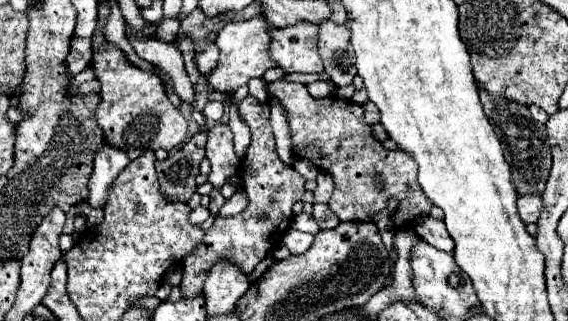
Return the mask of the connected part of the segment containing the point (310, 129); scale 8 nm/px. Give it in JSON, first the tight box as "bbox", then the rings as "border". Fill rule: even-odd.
{"bbox":[269,81,433,227],"border":[[[273,81],[269,83],[269,91],[285,105],[289,113],[293,153],[313,161],[319,169],[333,175],[335,191],[329,199],[329,207],[341,221],[373,223],[373,215],[387,211],[389,197],[399,201],[391,215],[393,227],[403,227],[405,221],[415,221],[429,213],[433,203],[423,195],[417,183],[417,163],[409,155],[403,155],[403,151],[387,151],[377,139],[373,139],[371,125],[365,123],[361,105],[337,95],[315,99],[301,83]],[[377,173],[383,175],[383,191],[375,189],[373,179]]]}

